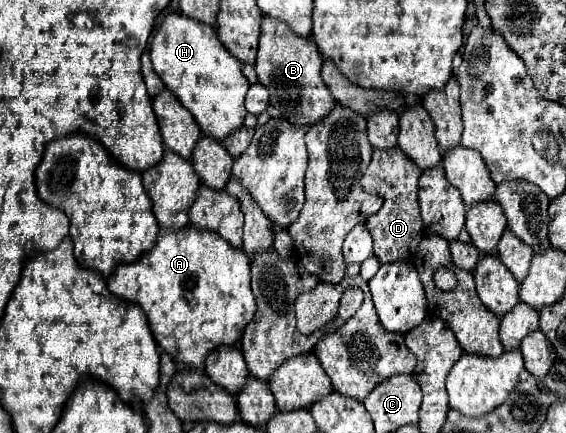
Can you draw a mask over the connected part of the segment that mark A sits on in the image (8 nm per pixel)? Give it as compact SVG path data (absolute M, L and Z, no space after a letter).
M187 226L183 230L159 230L159 238L151 252L143 254L133 264L119 264L115 272L107 278L109 290L127 302L137 304L153 330L157 344L173 356L185 368L201 370L209 352L219 345L234 346L243 336L247 322L251 322L257 306L255 296L251 292L251 276L249 276L249 260L243 250L235 250L229 246L219 234L209 230L197 230Z

